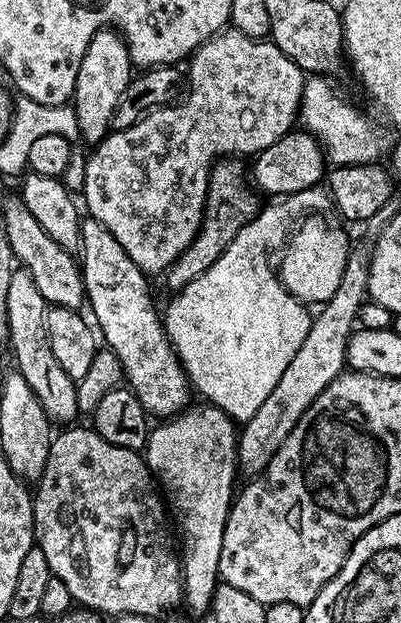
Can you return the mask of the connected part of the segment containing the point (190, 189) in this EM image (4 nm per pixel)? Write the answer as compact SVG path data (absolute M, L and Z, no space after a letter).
M232 27L226 28L218 33L216 37L212 37L211 40L204 41L193 53L193 56L188 58L188 65L187 85L189 81L189 94L186 95L185 102L183 102L183 97L180 103L154 107L131 127L113 129L97 146L88 150L85 158L86 177L83 197L85 197L86 206L84 205L84 208L87 213L87 208L89 208L88 216L92 220L98 221L103 227L107 227L107 231L111 231L111 235L115 235L115 239L119 239L119 247L123 247L123 251L127 251L130 259L147 275L154 275L153 273L157 273L157 275L164 274L165 270L173 264L175 259L179 259L182 251L195 239L201 221L205 218L205 192L209 182L209 171L213 168L214 161L223 156L247 157L256 155L269 147L271 143L277 142L279 138L289 133L298 120L301 108L301 92L305 89L307 80L306 74L300 67L291 59L287 59L287 55L283 55L283 51L279 51L279 47L274 45L272 40L256 41Z

